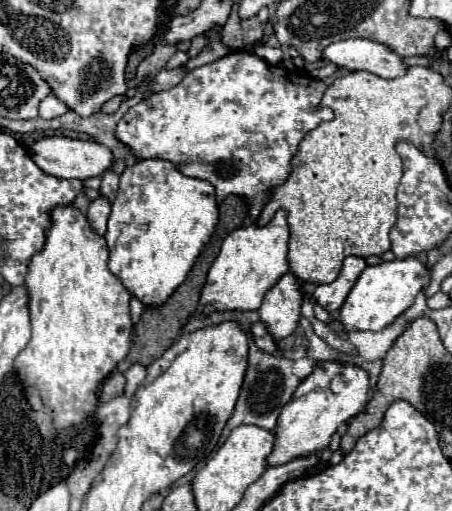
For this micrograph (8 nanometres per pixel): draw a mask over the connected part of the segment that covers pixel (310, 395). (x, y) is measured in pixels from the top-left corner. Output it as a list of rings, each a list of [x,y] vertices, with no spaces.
[[[317,363],[313,373],[299,383],[291,401],[283,407],[277,419],[277,429],[273,431],[275,445],[271,455],[267,457],[267,465],[275,467],[323,451],[331,443],[337,427],[365,409],[367,391],[369,375],[361,367],[341,363]]]

